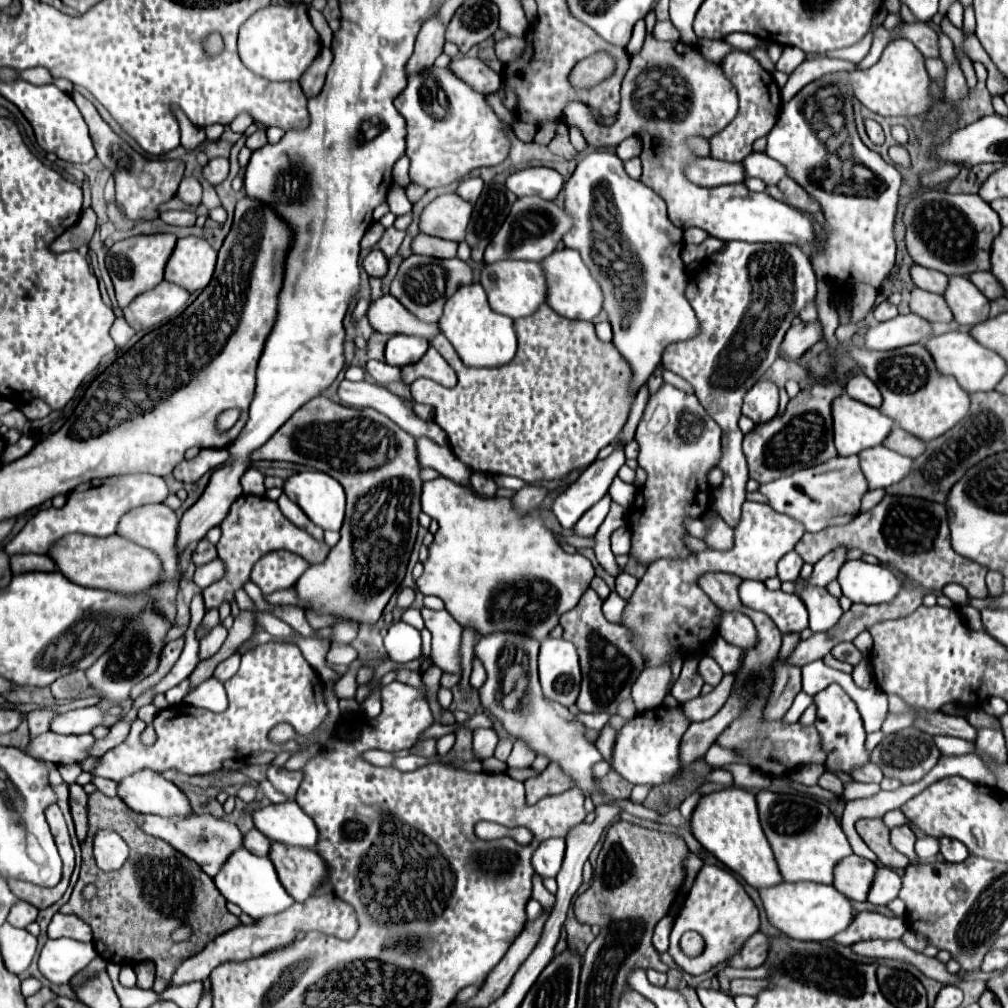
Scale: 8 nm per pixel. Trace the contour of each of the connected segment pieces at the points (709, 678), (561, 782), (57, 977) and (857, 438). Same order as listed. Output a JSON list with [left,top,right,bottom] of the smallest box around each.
[[699,657,723,685],[525,763,575,805],[39,939,97,985],[833,393,893,455]]

